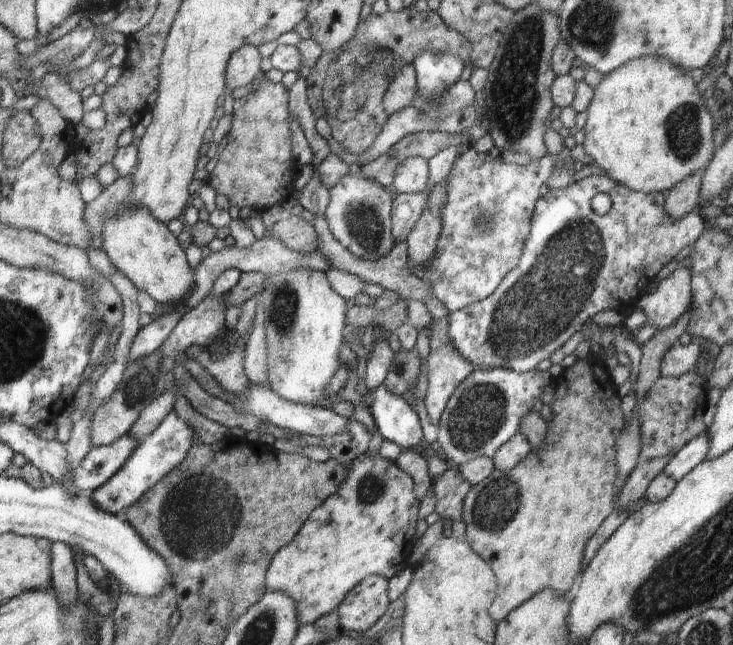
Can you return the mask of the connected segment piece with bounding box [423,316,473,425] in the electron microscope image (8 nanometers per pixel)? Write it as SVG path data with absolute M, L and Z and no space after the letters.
M449 316L442 318L442 320L430 320L430 324L426 326L426 329L432 331L431 337L429 340L430 343L430 352L427 357L428 365L428 388L426 392L426 398L424 398L426 410L428 413L429 422L434 425L437 425L440 420L440 416L450 396L454 394L458 384L462 380L466 380L470 374L472 374L473 367L470 365L470 362L466 362L452 346L450 342L450 336L448 336L448 325L449 325Z

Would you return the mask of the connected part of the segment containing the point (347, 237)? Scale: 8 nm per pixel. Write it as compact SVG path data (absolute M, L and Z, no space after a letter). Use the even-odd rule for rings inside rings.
M352 168L338 184L328 188L328 192L330 201L324 216L334 238L362 260L384 258L395 245L391 233L391 202L394 193L380 186L376 180L364 178L357 168Z

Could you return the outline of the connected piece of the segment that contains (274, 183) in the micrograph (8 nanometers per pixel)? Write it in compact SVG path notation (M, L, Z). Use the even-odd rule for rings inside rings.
M264 78L256 90L232 101L234 119L228 133L228 142L219 154L214 170L206 178L207 183L218 196L226 196L225 204L238 206L240 209L246 206L263 212L274 204L282 205L295 189L293 183L300 163L292 155L288 92L289 90L281 82L274 83L271 79Z

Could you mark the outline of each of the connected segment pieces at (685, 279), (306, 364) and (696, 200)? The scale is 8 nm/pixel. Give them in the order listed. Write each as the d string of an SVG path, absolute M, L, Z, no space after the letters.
M680 266L670 273L655 289L655 292L642 296L636 308L642 308L648 324L657 330L670 328L680 316L691 308L691 276L689 269Z
M310 268L270 275L260 294L264 305L268 382L282 399L315 407L326 398L328 384L340 367L342 330L348 309L345 299L336 294L326 273Z
M704 171L694 172L692 176L680 180L672 189L664 193L666 214L676 222L686 214L695 212L700 204L700 186L702 186Z

